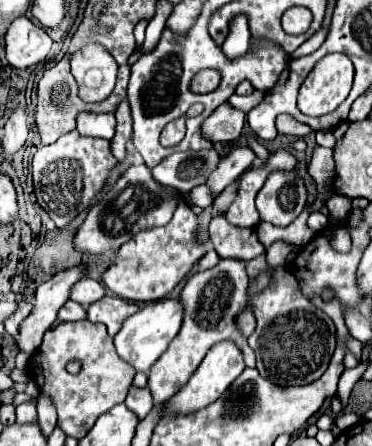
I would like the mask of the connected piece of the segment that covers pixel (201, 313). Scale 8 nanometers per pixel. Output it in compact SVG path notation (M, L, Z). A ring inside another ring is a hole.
M221 259L213 269L199 271L187 279L181 291L181 297L183 297L181 303L185 305L181 331L171 341L169 349L159 357L159 361L155 361L149 373L149 389L153 393L155 403L169 401L189 381L189 377L195 373L195 369L199 367L207 351L223 339L235 341L243 351L245 365L255 367L255 353L247 345L247 339L243 337L243 333L239 333L239 327L237 327L237 317L247 307L247 287L249 287L249 277L243 261Z

